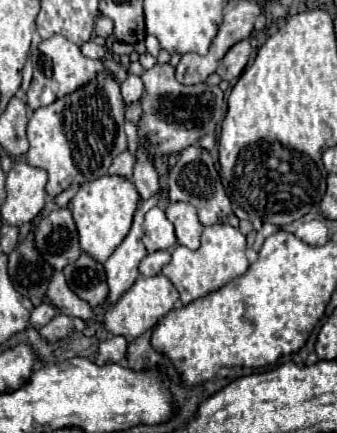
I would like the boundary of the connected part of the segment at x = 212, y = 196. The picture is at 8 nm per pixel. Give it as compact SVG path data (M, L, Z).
M191 145L191 147L187 147L179 153L179 161L175 163L175 167L169 173L169 199L191 203L197 209L199 221L203 225L223 223L225 217L229 213L233 213L231 211L231 201L229 201L229 197L227 197L227 193L221 185L221 179L219 179L219 173L217 173L215 165L213 165L211 155L197 145Z

